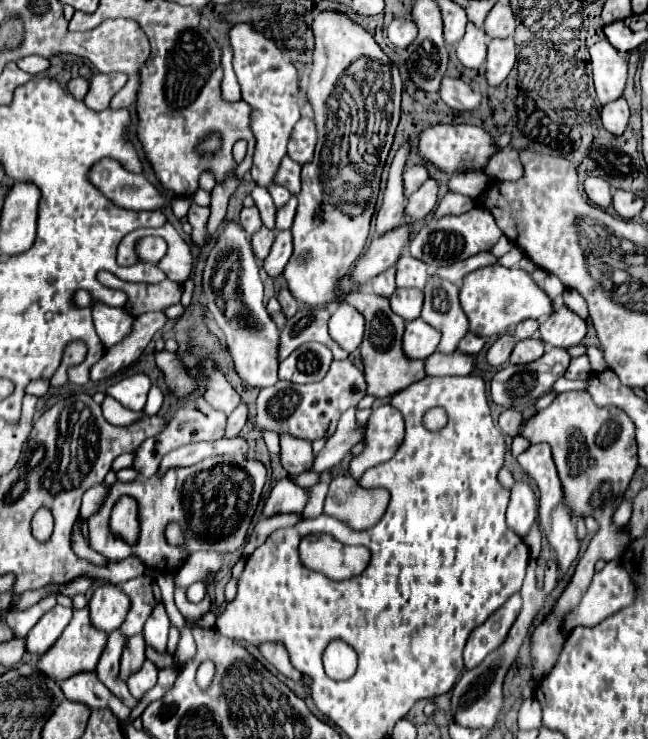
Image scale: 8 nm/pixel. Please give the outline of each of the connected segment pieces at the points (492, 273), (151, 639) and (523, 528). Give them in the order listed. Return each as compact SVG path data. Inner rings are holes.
M498 263L476 269L464 277L460 287L460 305L470 321L470 331L478 337L504 335L510 325L516 325L522 319L544 319L552 313L552 301L526 271L518 267L506 269Z
M158 603L148 617L144 625L144 641L148 647L154 647L158 653L166 651L166 641L168 641L168 629L170 629L170 619L166 615L166 609L162 603Z
M516 483L510 489L510 505L508 505L508 513L506 513L508 527L516 535L524 537L536 519L536 509L538 509L536 495L534 495L532 487L526 483Z

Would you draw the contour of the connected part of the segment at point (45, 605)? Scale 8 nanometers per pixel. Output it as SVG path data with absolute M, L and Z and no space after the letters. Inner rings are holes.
M48 595L46 599L42 599L40 603L24 609L24 611L10 611L8 613L8 625L14 631L14 635L18 637L26 637L28 631L36 625L36 621L50 611L56 605L56 595Z

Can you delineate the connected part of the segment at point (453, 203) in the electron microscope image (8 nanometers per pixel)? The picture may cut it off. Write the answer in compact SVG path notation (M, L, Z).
M448 193L436 207L434 211L434 219L438 217L444 217L444 215L460 215L460 213L466 213L474 207L474 201L466 195L460 195L460 193Z

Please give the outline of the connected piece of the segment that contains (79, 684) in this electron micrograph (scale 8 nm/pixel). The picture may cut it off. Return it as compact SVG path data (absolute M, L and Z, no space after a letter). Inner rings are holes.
M82 671L80 675L72 675L72 679L64 679L60 685L66 699L84 703L92 709L110 709L120 721L124 721L130 715L130 709L116 699L100 679L96 679L96 671Z

